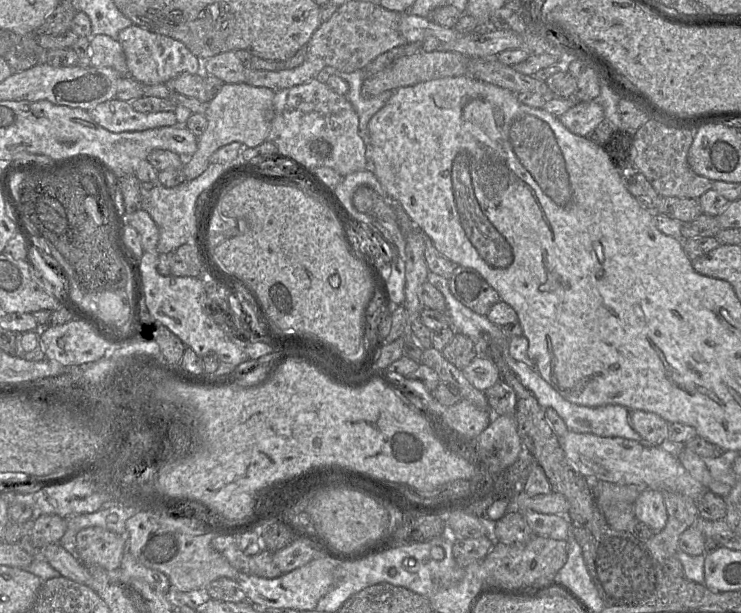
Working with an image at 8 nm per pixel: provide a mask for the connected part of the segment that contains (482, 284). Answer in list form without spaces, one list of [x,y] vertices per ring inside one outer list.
[[[456,266],[449,278],[449,288],[456,299],[480,315],[487,316],[490,308],[501,300],[498,292],[473,268]]]

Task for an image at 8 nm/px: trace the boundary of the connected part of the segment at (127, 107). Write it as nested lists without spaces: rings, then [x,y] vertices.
[[[117,98],[87,111],[96,123],[114,133],[178,125],[174,111],[142,113],[134,110],[129,102]]]

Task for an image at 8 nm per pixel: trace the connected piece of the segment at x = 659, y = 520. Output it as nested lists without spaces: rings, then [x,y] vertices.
[[[656,489],[643,490],[634,502],[634,514],[637,521],[660,532],[666,526],[668,513],[663,494]]]

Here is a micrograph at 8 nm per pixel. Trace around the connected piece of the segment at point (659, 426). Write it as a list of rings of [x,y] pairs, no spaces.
[[[629,411],[630,425],[653,446],[668,446],[668,422],[653,412]]]

